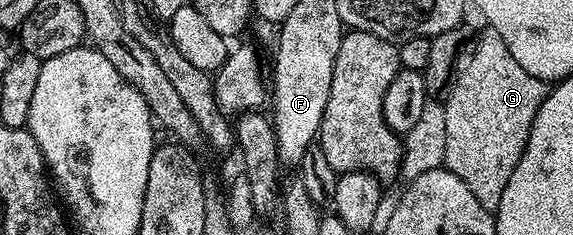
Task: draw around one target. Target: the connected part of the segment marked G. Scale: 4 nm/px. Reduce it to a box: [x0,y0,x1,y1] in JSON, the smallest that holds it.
[443,25,547,211]

